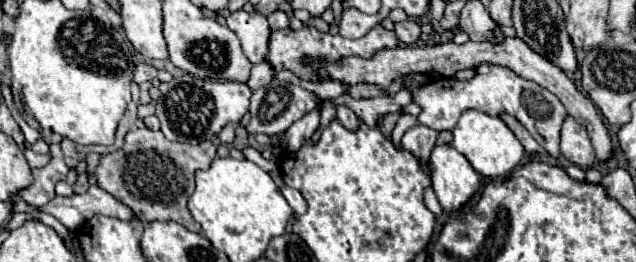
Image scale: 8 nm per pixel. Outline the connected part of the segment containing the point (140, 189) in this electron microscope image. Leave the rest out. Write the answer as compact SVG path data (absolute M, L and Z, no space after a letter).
M135 128L127 132L125 146L113 154L101 156L95 170L97 186L109 192L113 198L129 206L141 222L153 220L173 220L183 224L187 230L201 234L201 226L193 220L187 208L189 194L193 194L195 172L207 170L209 162L215 158L215 144L205 140L197 146L169 142L163 132L153 132L149 128Z

